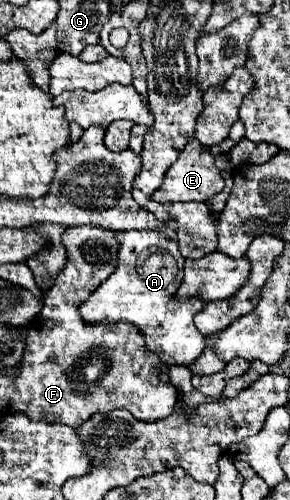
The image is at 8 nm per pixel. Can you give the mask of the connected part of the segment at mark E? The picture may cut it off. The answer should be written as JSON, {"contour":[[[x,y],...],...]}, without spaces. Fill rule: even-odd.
{"contour":[[[191,140],[179,154],[177,162],[167,170],[161,188],[153,194],[153,200],[157,202],[207,202],[211,196],[221,192],[223,186],[225,186],[225,180],[221,178],[221,172],[213,164],[213,156],[209,148],[201,146],[197,140]]]}

